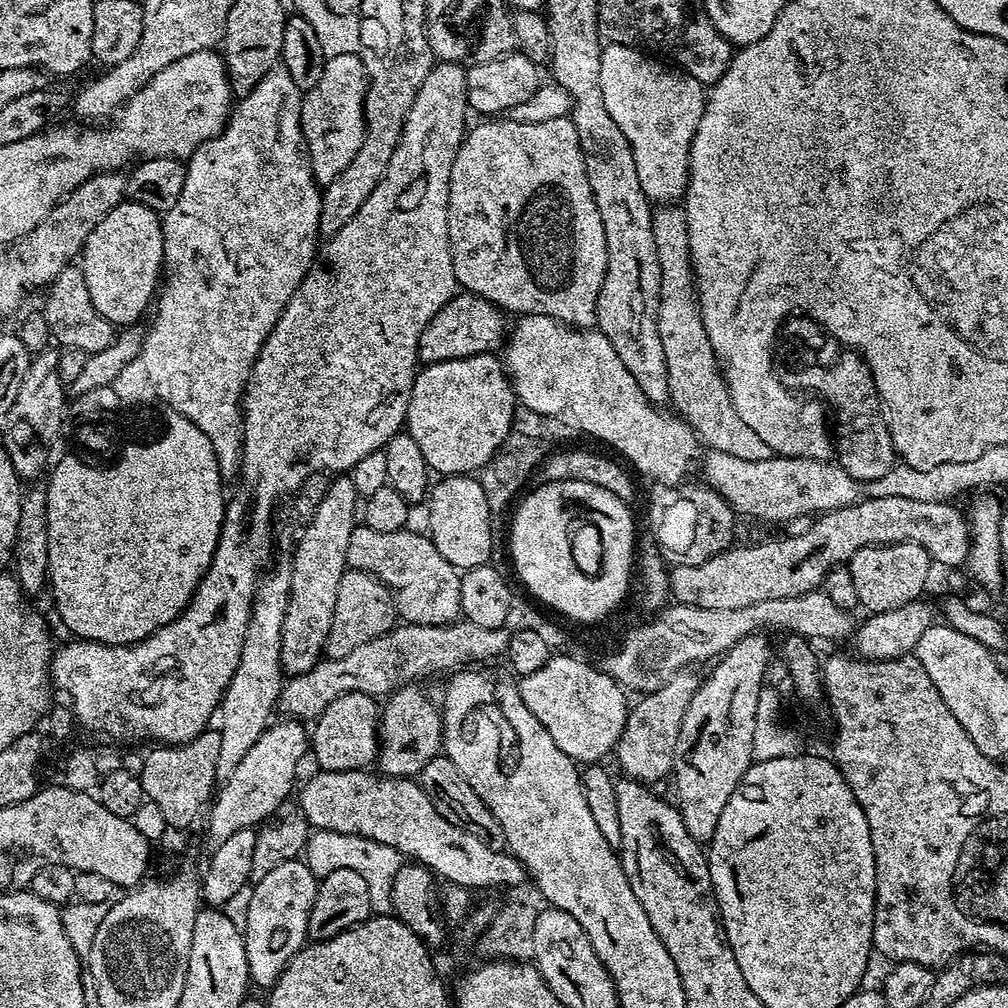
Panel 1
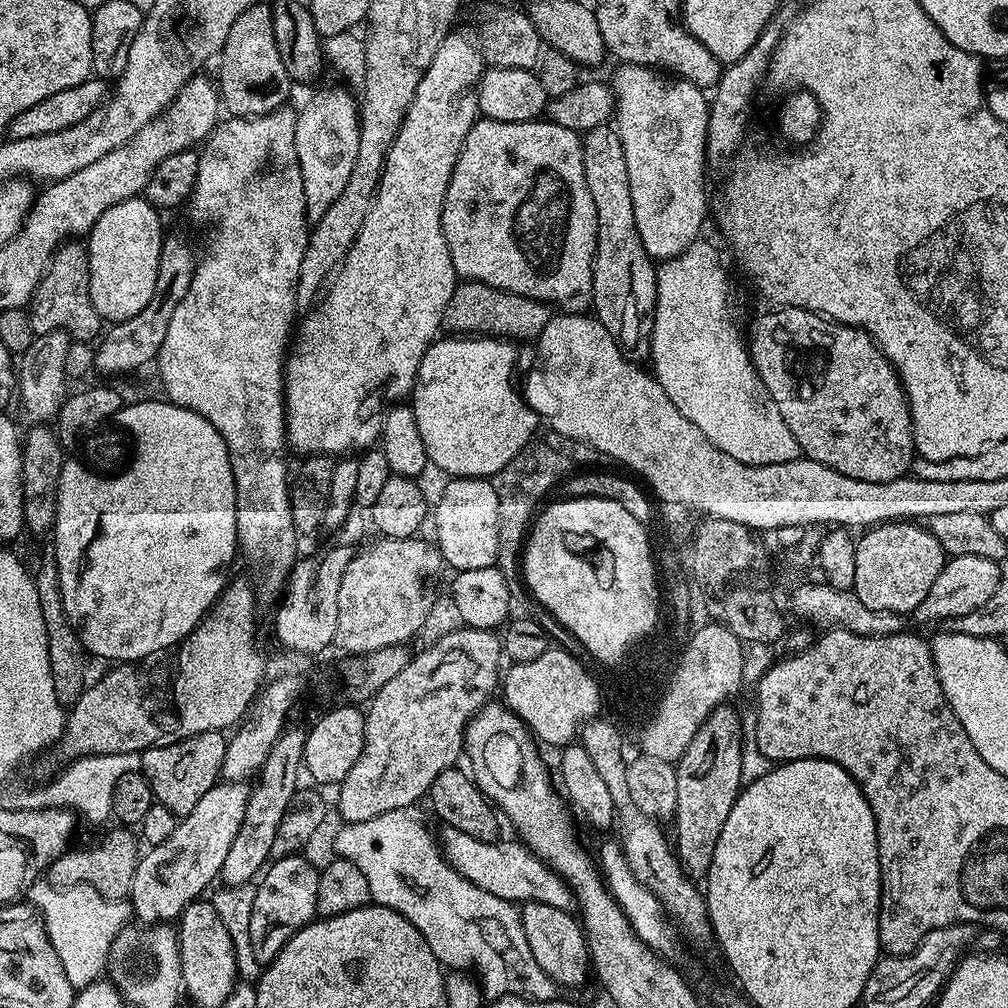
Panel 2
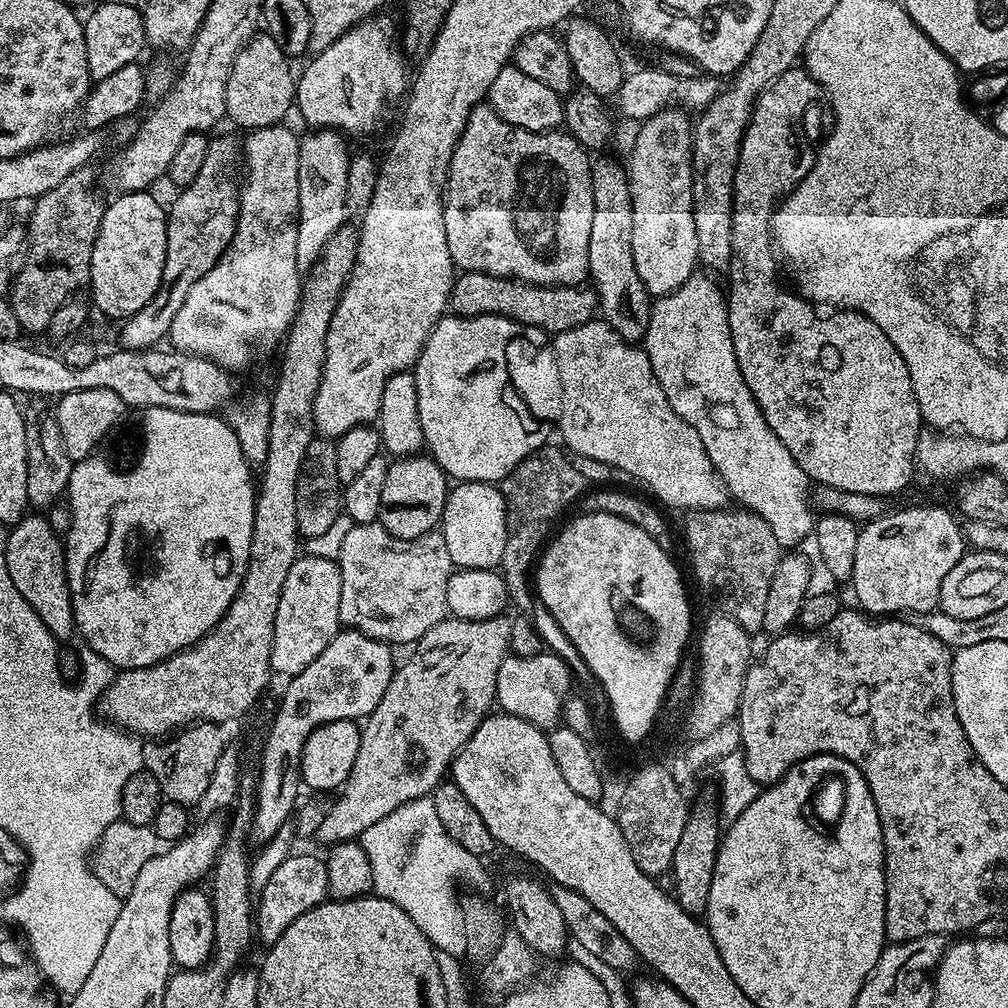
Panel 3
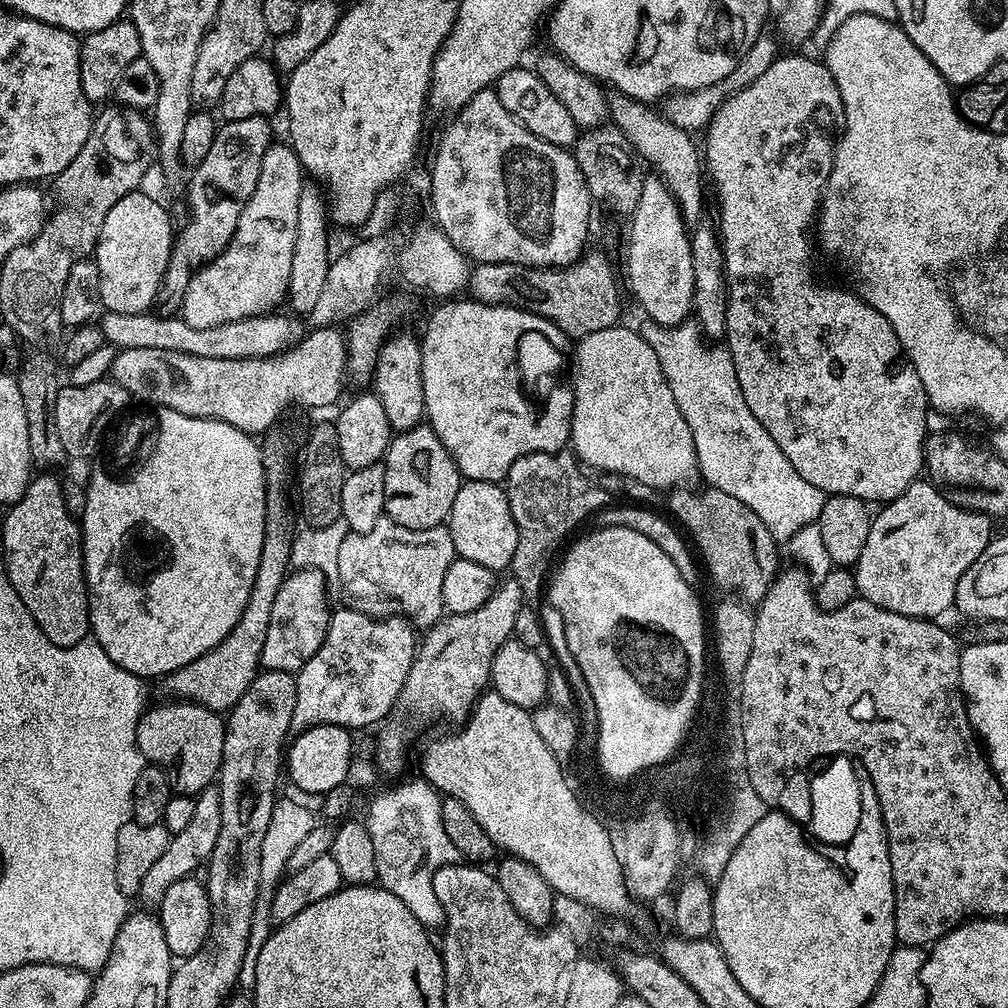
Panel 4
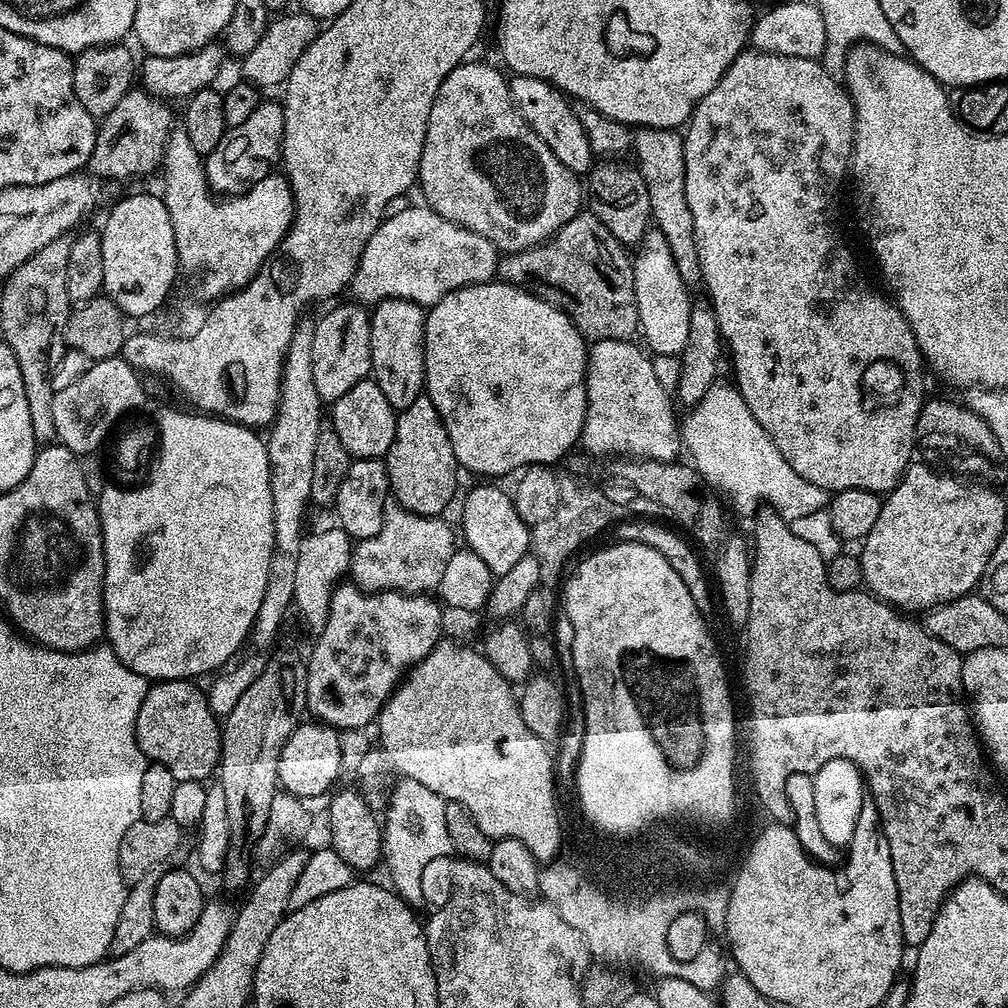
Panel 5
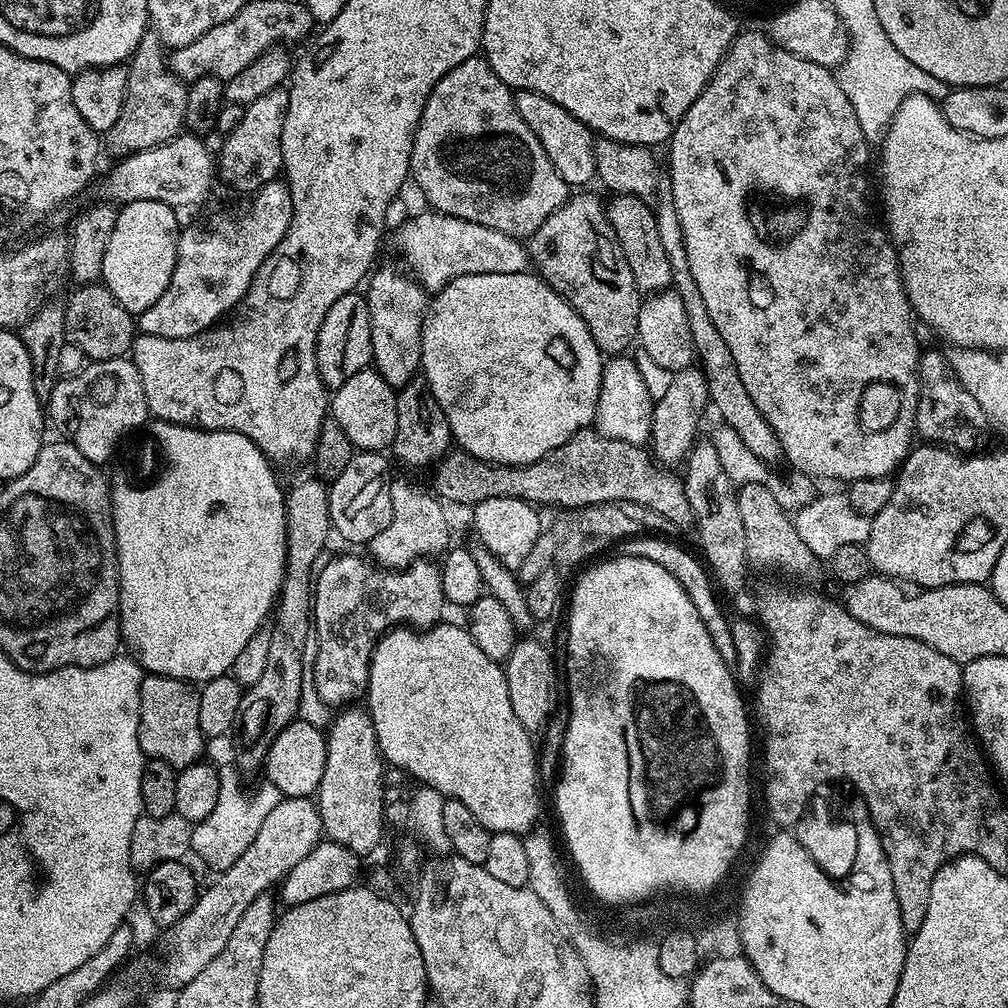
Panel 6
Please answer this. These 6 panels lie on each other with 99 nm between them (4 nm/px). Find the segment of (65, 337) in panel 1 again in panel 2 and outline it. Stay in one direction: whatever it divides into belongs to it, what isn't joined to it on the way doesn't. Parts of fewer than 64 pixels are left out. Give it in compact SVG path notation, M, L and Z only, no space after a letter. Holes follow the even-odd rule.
M80 242L61 243L52 261L48 263L44 277L38 282L26 308L33 333L39 334L62 328L71 333L76 340L91 341L101 331L102 321L94 310L94 302L90 298L89 282L87 247Z

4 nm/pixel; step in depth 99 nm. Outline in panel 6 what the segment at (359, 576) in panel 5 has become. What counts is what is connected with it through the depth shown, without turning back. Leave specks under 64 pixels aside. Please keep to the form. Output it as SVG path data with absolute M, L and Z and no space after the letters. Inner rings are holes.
M400 478L393 479L390 486L390 506L390 526L386 526L382 534L374 534L374 538L366 545L367 551L372 551L371 559L379 567L385 570L408 568L418 559L436 558L436 555L439 557L449 551L448 516L444 513L445 505L431 491L423 492L422 489L415 488Z

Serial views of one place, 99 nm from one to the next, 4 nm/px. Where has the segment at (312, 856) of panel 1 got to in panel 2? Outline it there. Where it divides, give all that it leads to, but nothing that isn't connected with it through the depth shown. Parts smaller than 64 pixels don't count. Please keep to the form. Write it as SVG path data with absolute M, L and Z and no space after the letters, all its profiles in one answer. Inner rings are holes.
M419 807L399 808L378 818L366 822L344 824L336 832L335 855L341 860L354 862L370 882L370 894L375 903L383 908L402 914L426 938L434 958L448 970L468 970L472 968L478 977L478 983L489 1001L501 996L517 994L524 988L524 980L536 972L538 962L534 959L534 950L526 942L526 930L522 930L520 908L511 900L494 898L486 890L474 886L454 870L445 858L441 845L432 837L430 829L424 825L424 816Z

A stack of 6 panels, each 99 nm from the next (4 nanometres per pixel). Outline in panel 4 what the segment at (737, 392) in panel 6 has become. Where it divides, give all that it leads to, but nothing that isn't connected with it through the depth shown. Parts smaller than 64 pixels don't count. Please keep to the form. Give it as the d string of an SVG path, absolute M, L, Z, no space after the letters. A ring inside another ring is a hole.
M609 95L608 111L611 123L620 128L622 134L626 134L637 157L649 169L652 167L655 175L659 176L670 190L670 194L674 194L680 207L680 213L684 216L684 223L689 226L701 223L700 214L704 206L706 176L702 171L701 149L698 147L697 141L696 144L692 141L695 140L693 133L674 126L674 122L666 119L655 107L632 100L628 96Z

